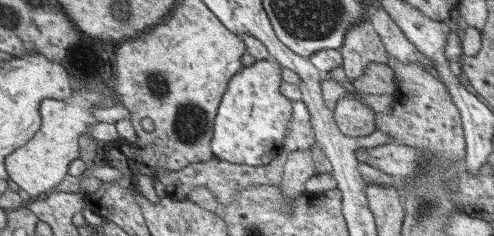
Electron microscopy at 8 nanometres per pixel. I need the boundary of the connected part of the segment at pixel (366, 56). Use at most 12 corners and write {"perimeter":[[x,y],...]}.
{"perimeter":[[367,19],[349,29],[341,52],[351,80],[390,56]]}

